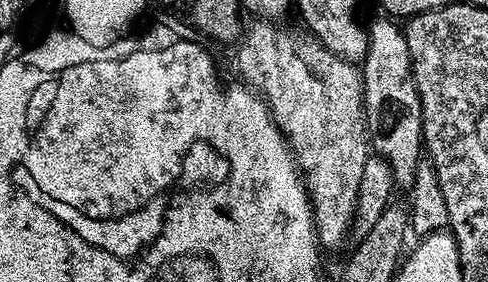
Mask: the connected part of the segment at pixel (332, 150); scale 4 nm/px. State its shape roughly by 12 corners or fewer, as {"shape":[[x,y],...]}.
{"shape":[[258,19],[239,78],[298,162],[319,242],[351,232],[361,68]]}

